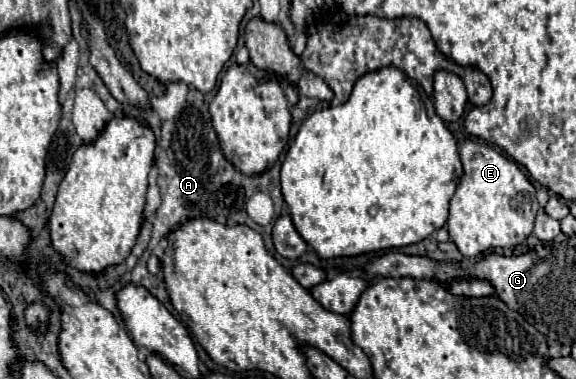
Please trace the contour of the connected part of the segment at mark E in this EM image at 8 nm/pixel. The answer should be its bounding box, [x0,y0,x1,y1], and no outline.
[446,139,538,257]

